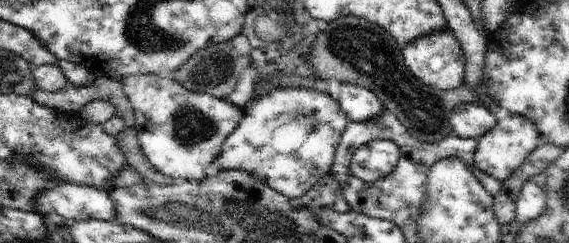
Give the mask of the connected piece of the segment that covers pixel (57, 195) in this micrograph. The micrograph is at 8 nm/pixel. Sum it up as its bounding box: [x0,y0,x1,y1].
[33,182,115,222]

